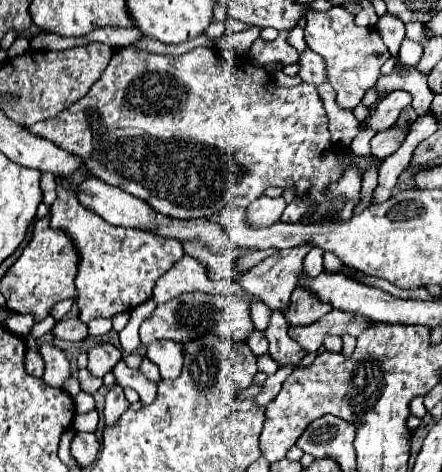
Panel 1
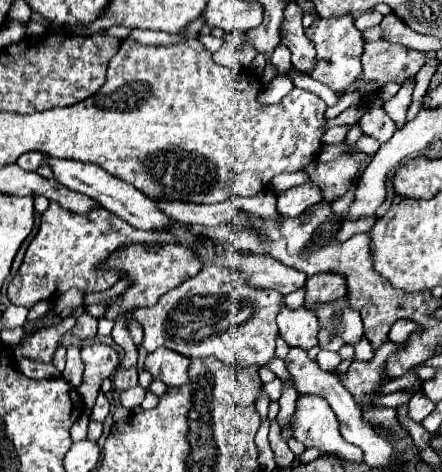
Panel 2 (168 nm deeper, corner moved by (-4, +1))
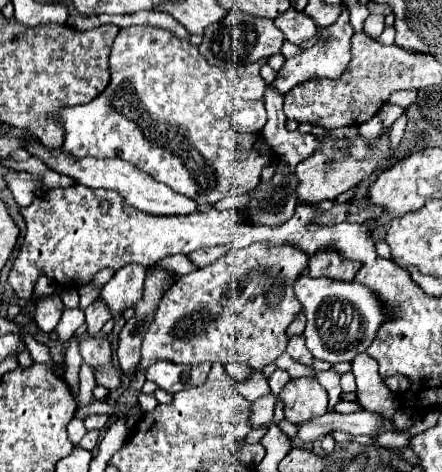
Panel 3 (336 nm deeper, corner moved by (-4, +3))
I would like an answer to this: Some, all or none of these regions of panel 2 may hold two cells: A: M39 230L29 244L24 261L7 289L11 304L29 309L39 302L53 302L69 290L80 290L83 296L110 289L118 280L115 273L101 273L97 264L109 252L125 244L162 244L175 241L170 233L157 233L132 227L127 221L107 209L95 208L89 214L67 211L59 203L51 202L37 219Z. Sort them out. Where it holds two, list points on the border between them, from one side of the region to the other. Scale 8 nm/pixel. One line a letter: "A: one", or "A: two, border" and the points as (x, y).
A: one

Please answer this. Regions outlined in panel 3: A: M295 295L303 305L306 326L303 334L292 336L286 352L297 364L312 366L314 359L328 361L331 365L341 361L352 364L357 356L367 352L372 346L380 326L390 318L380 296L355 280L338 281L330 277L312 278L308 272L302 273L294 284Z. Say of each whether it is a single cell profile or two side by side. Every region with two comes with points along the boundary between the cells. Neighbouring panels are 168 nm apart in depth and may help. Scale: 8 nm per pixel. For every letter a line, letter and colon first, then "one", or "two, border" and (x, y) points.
A: two, border (303, 334), (305, 347), (315, 358)

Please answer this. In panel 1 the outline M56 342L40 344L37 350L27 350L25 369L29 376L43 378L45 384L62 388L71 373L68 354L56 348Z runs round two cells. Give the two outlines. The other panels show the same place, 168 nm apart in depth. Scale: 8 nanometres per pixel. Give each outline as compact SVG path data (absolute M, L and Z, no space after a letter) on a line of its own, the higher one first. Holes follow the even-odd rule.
M56 342L50 344L40 344L37 351L44 362L44 379L45 384L56 388L62 388L65 381L71 373L71 363L67 359L68 354L60 348L56 348Z
M27 350L25 354L25 369L29 376L42 378L44 375L44 362L37 350Z

